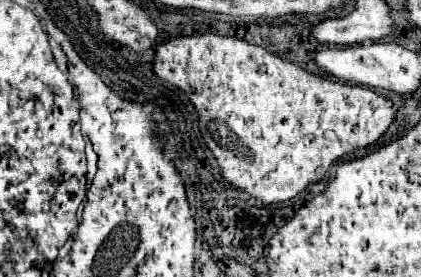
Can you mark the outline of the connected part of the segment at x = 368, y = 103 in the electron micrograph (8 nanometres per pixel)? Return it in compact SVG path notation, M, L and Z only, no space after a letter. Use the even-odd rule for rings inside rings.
M203 34L165 42L157 48L153 70L161 80L181 88L197 108L201 116L199 128L221 166L221 176L265 206L297 196L307 184L317 180L321 166L329 168L343 154L369 146L393 120L391 102L373 90L313 76L293 62L231 36Z

